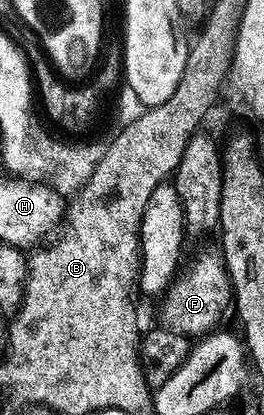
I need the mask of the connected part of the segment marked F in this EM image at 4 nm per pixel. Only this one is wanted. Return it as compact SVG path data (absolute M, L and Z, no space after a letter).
M220 256L214 257L197 257L189 265L189 270L185 274L178 276L176 280L165 289L163 299L165 302L161 305L161 317L166 326L171 329L177 330L179 333L186 335L205 335L210 331L218 328L217 320L225 313L225 308L230 308L231 305L231 282L229 273L225 269L225 262Z

